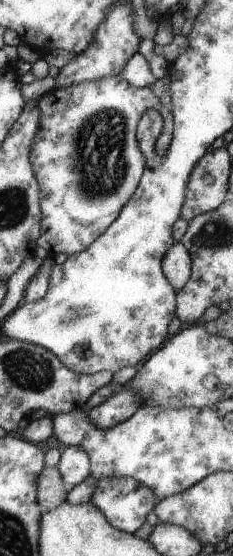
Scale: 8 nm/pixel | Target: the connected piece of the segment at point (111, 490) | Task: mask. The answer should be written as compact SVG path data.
M103 478L98 480L98 486L91 498L91 503L102 510L115 529L133 534L145 523L147 513L155 505L158 505L157 499L153 497L153 492L152 489L149 489L149 486L143 485L142 482L133 478Z

